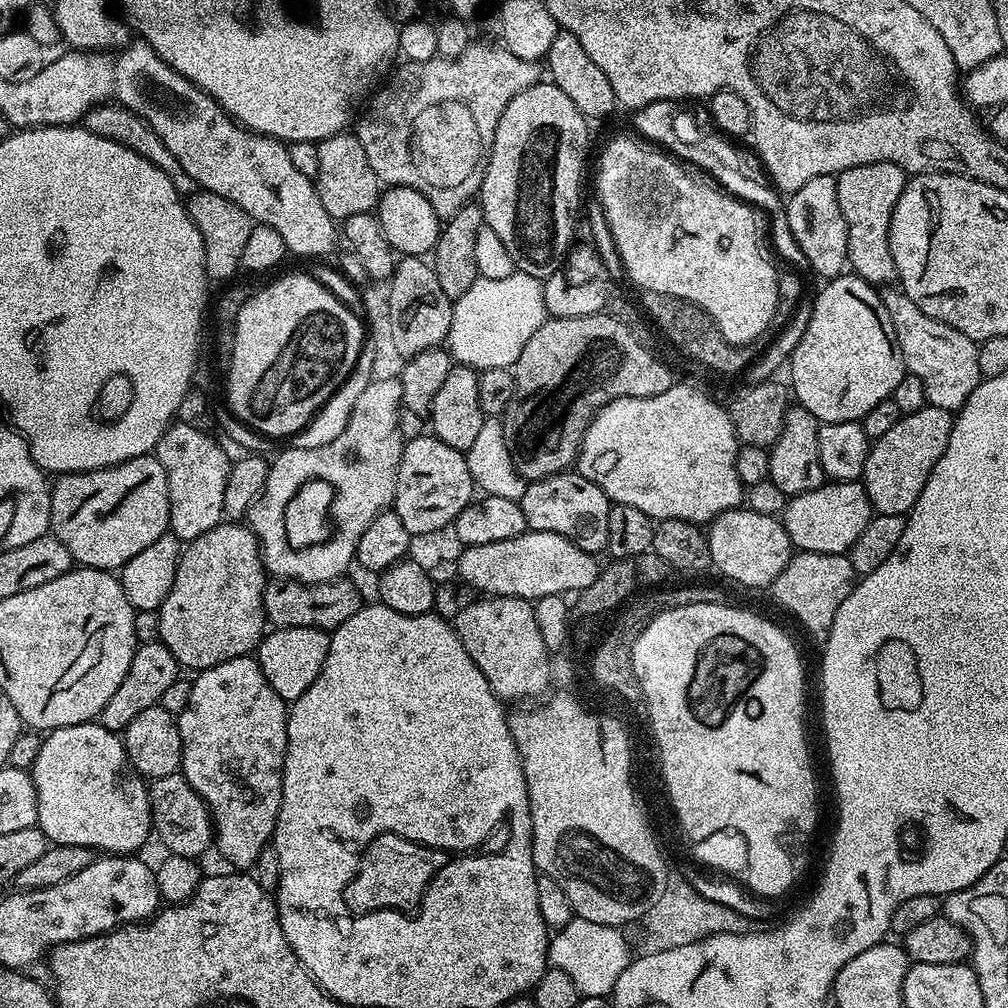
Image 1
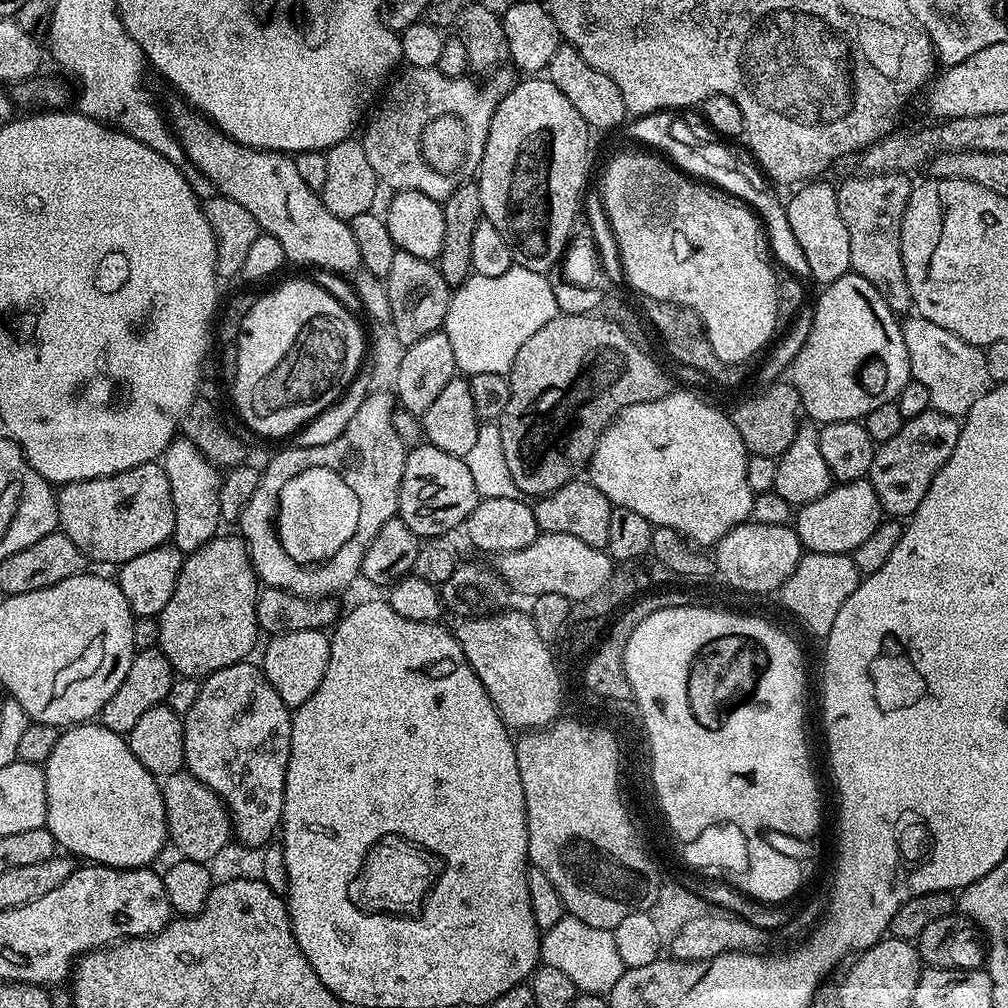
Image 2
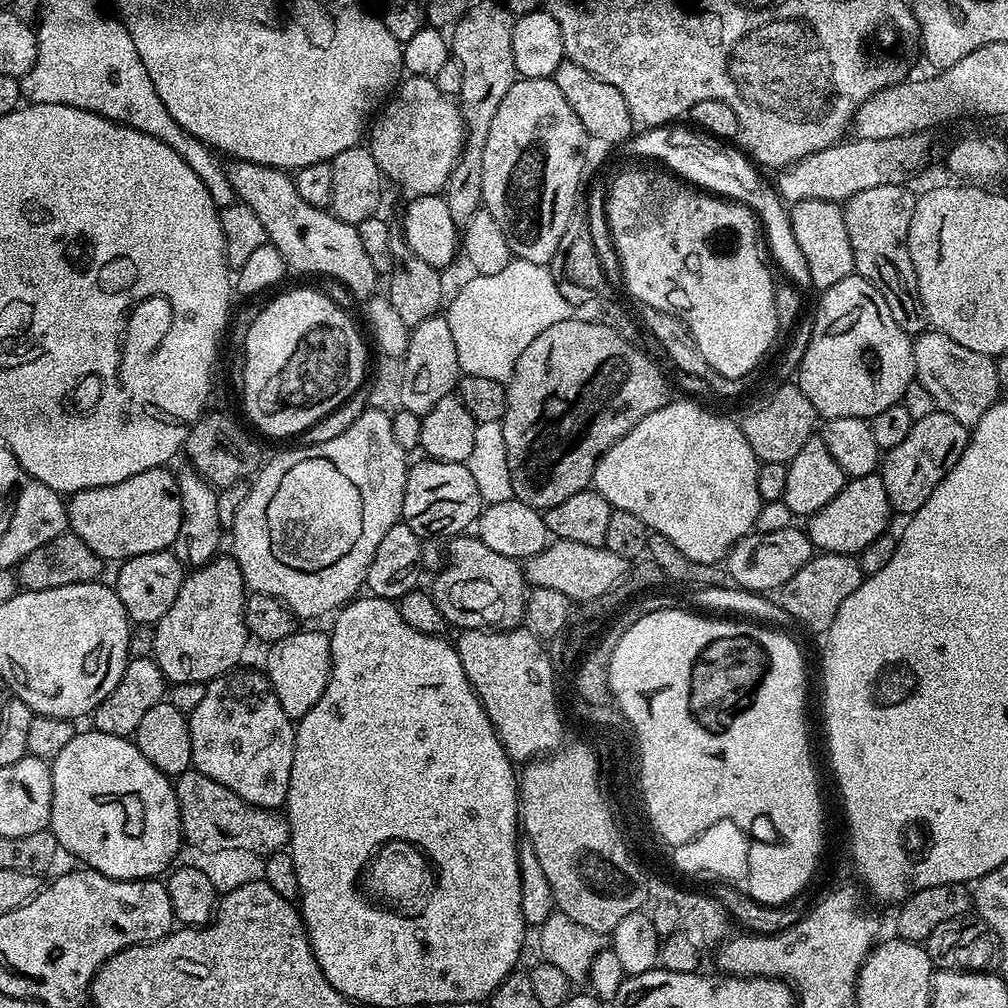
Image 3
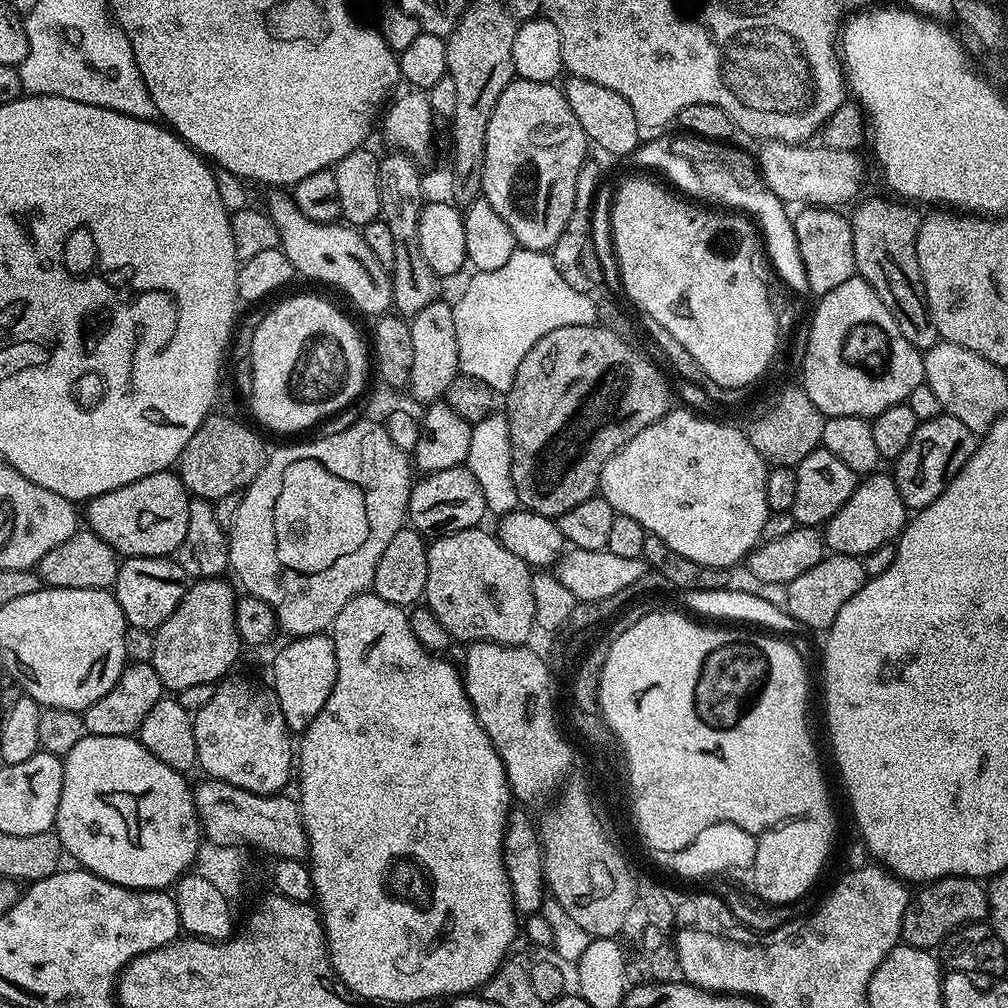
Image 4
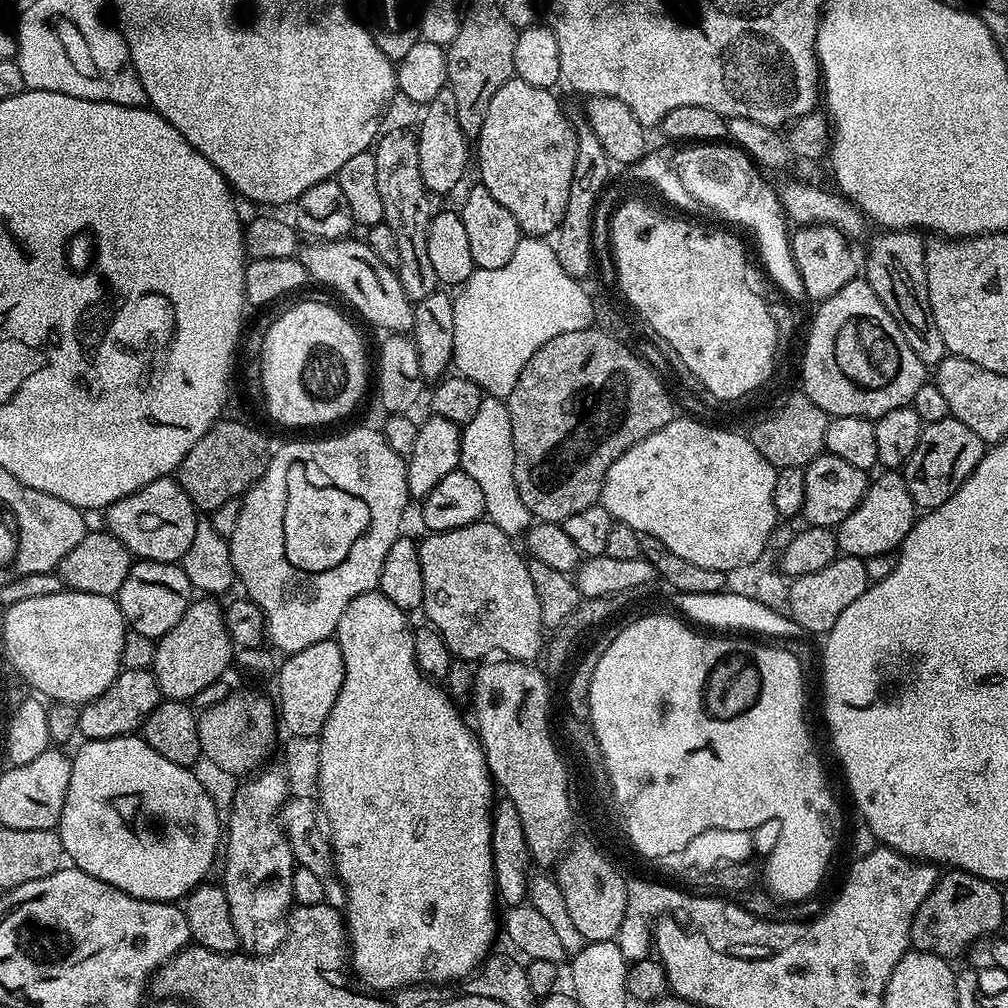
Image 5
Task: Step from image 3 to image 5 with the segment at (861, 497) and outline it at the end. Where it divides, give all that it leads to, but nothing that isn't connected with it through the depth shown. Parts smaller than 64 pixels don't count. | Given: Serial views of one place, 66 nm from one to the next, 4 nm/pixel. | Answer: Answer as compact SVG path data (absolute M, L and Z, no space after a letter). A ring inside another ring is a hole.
M896 470L881 471L881 476L871 481L858 506L836 529L837 549L845 556L867 558L874 554L896 552L900 543L910 534L918 519L918 509L910 498L903 475Z

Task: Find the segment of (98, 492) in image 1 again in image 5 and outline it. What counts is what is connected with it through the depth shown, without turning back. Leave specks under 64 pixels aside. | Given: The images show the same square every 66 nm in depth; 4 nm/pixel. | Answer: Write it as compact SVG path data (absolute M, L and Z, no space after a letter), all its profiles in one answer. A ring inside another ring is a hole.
M176 478L155 480L142 486L142 490L111 504L106 516L107 531L117 536L133 557L167 564L183 561L198 523L198 510Z

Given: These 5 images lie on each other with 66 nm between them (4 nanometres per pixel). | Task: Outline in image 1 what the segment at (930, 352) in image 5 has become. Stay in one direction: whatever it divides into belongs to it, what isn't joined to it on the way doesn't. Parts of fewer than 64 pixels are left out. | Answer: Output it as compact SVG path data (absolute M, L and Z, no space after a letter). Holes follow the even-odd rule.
M894 162L854 166L836 176L838 206L842 206L842 218L846 218L848 231L848 264L867 284L881 286L896 280L894 258L890 255L890 218L905 183L904 169Z

